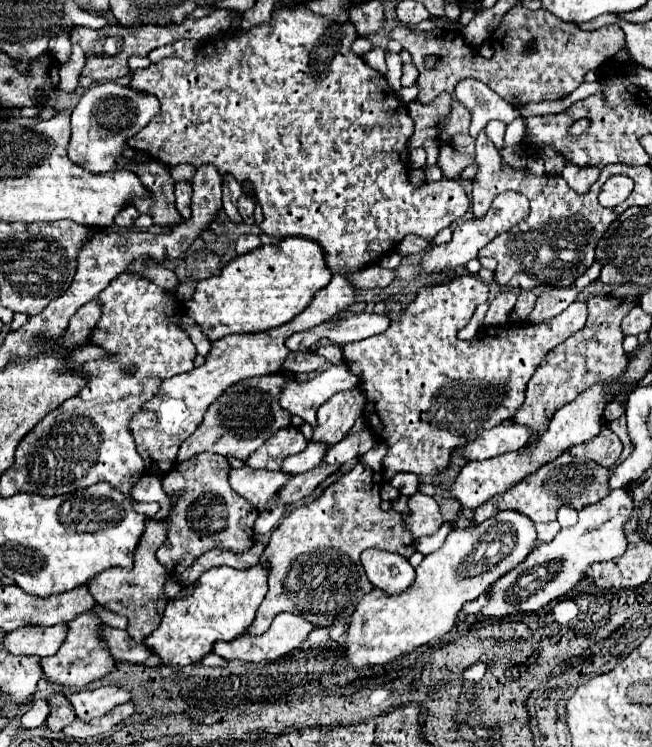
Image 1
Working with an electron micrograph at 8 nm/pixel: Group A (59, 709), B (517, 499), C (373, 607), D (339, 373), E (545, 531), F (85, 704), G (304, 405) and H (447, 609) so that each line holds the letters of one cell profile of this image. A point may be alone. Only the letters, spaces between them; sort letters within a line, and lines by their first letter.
A
B
C H
D G
E
F

